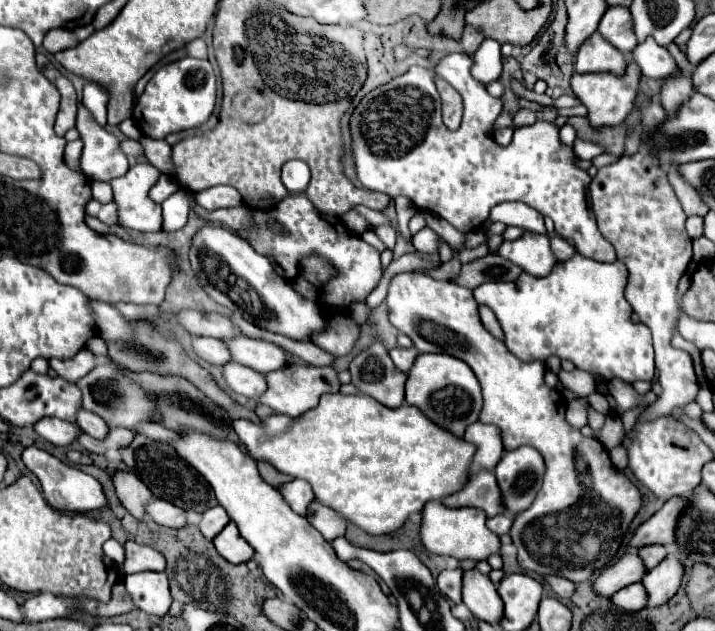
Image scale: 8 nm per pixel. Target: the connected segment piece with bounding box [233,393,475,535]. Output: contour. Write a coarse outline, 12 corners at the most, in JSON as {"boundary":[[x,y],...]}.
{"boundary":[[323,395],[233,429],[371,535],[467,479],[411,405]]}

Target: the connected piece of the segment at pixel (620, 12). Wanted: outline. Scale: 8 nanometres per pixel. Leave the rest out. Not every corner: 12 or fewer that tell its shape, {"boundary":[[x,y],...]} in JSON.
{"boundary":[[609,7],[597,31],[621,53],[631,53],[637,37],[631,13]]}

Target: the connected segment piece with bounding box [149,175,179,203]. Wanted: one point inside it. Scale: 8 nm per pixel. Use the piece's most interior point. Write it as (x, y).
(165, 186)

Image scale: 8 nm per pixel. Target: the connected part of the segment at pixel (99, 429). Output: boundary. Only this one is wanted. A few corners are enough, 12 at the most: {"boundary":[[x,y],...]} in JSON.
{"boundary":[[79,409],[77,425],[95,439],[107,435],[107,423],[99,415]]}

